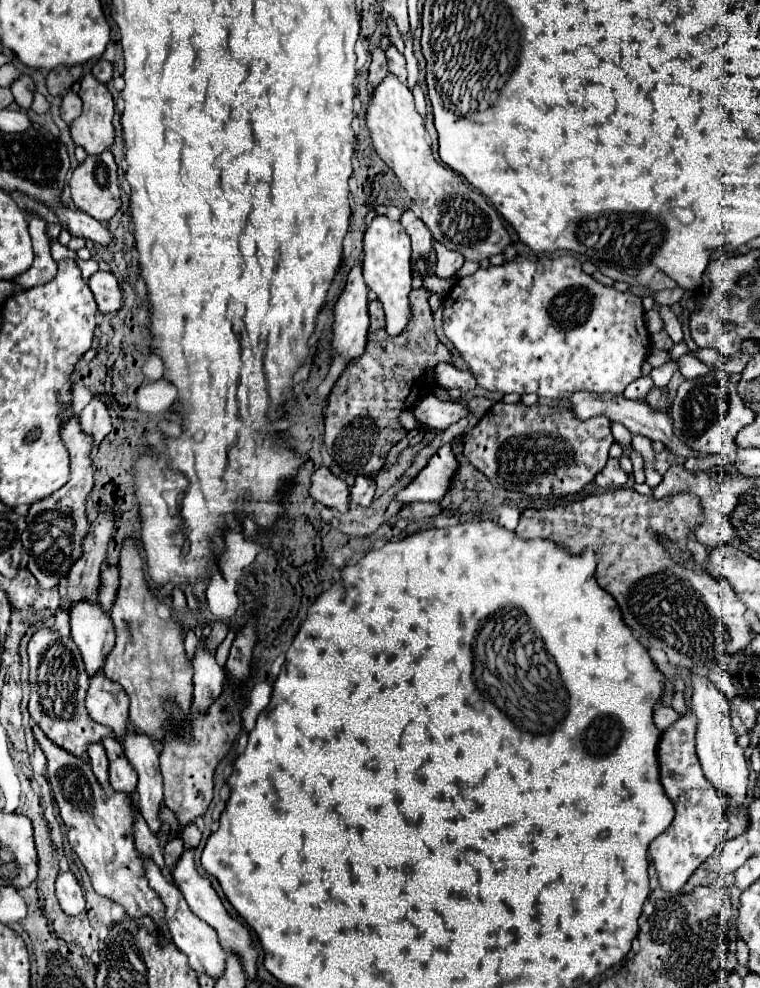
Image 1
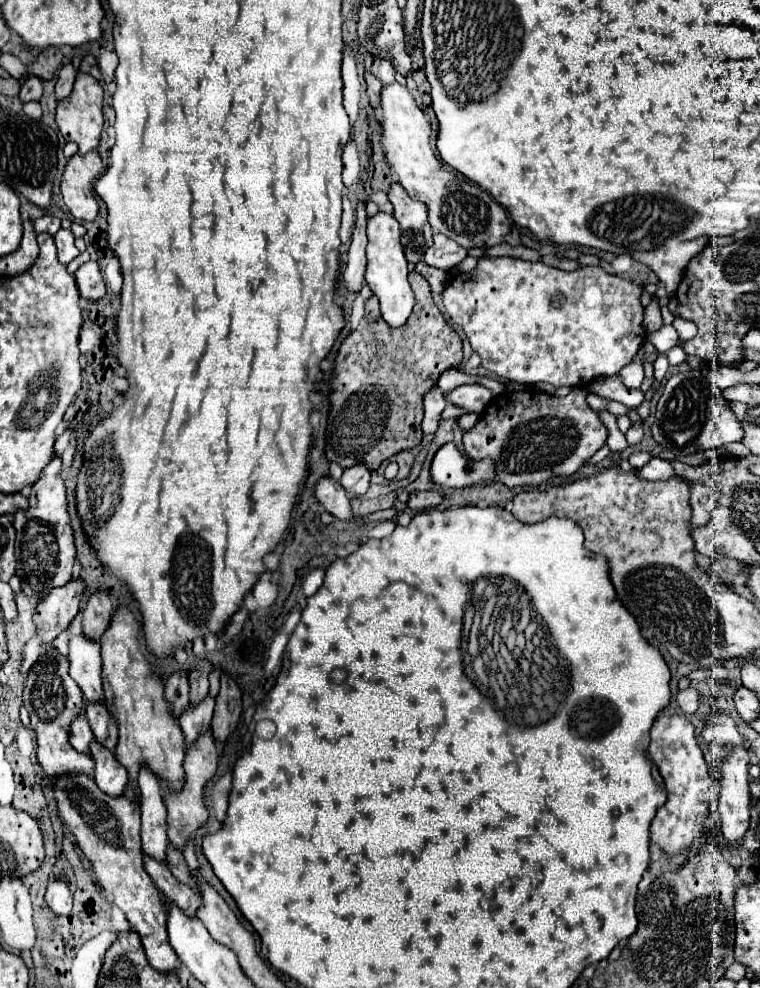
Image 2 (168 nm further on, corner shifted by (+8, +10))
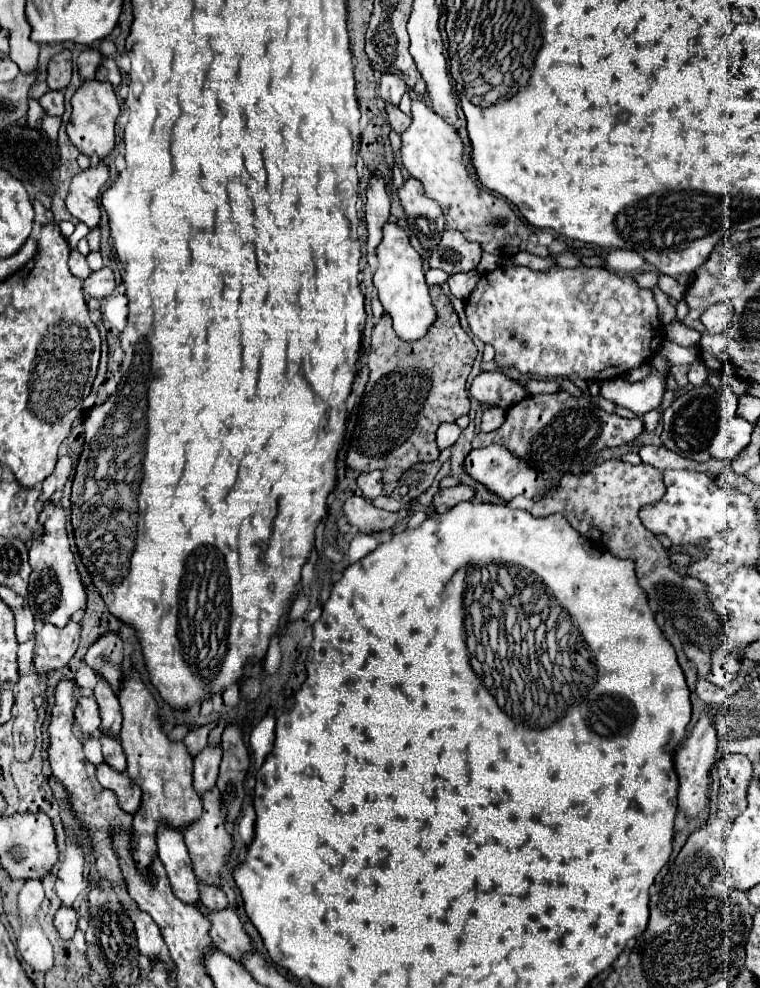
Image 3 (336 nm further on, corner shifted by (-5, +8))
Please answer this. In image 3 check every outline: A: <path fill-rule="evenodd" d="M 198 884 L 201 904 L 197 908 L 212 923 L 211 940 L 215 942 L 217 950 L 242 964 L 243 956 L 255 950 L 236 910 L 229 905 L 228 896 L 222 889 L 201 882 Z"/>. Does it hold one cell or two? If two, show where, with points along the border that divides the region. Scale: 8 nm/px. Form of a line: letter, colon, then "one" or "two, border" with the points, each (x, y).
A: two, border (201, 903), (209, 912), (229, 905)

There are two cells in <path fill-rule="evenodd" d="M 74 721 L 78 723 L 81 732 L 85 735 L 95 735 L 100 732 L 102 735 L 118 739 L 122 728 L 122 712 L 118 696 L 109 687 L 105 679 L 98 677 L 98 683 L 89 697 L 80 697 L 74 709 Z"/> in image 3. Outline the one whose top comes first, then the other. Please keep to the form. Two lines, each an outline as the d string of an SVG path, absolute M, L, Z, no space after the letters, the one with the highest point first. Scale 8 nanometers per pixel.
M98 677L98 683L93 691L98 704L101 722L99 732L102 735L118 739L122 728L122 712L118 696L109 687L105 679Z
M94 695L79 698L74 709L74 721L85 735L91 736L99 732L101 717Z

